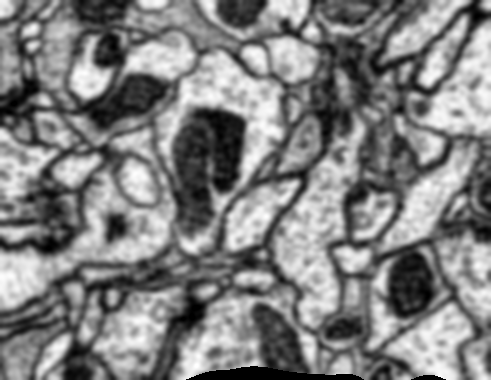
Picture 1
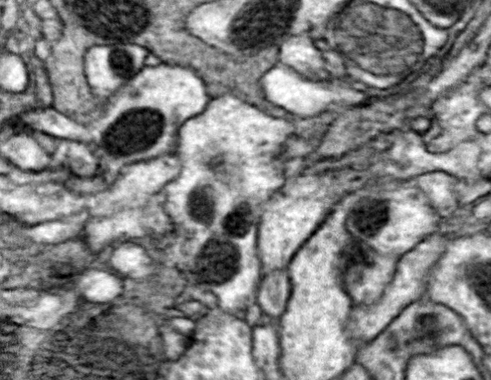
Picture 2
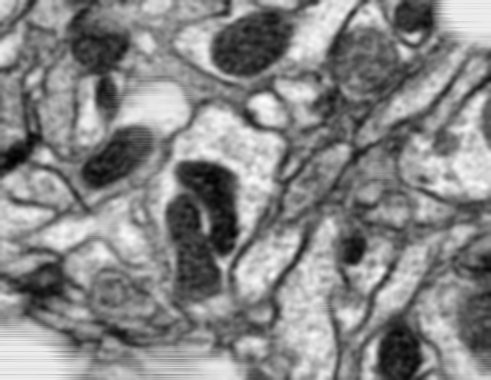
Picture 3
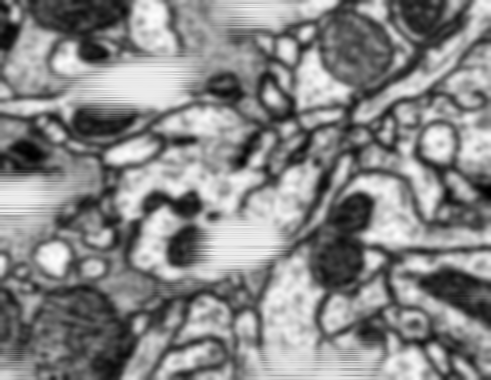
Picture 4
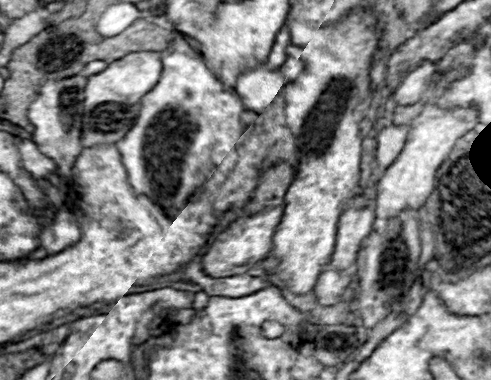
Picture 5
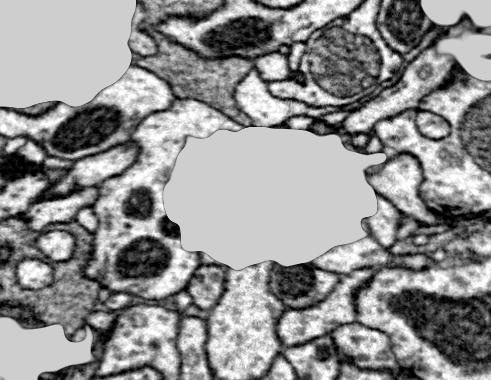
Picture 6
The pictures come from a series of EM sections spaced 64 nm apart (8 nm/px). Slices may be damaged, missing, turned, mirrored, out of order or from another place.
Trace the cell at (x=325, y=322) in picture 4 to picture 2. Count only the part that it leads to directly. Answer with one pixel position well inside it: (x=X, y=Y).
(x=409, y=285)

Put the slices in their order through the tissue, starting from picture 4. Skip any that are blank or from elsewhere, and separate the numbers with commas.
4, 6, 2, 3, 1, 5

